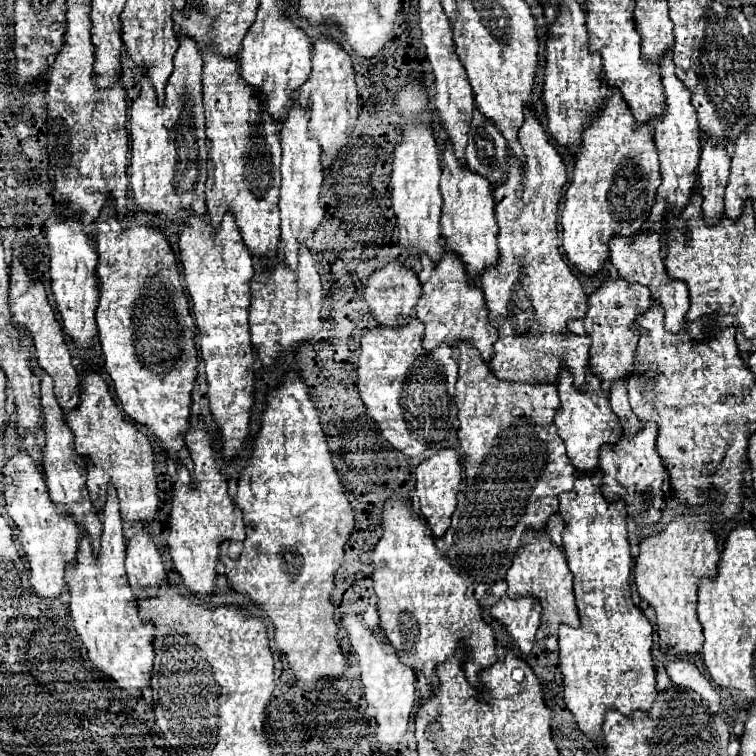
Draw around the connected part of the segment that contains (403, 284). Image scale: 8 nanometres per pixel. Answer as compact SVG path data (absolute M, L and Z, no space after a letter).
M394 258L386 266L374 270L370 274L366 290L364 290L364 298L370 306L370 312L378 320L378 324L394 326L394 324L402 324L402 320L398 320L398 316L410 316L412 314L412 308L416 306L420 292L422 292L422 284L420 284L416 272L408 266L404 266L398 258Z

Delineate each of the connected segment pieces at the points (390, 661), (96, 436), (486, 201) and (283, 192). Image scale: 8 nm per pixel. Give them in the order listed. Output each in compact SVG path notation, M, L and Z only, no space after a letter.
M346 612L346 614L342 614L342 622L348 630L350 644L356 652L356 656L358 656L358 664L360 664L360 670L362 670L362 686L364 686L366 704L374 710L374 718L378 722L376 736L386 746L398 744L406 734L408 718L414 714L414 708L416 708L416 688L414 688L416 674L414 674L412 668L402 664L398 652L388 650L390 646L388 646L384 636L376 636L374 632L364 628L362 614Z
M84 368L80 378L80 402L76 408L64 414L66 424L76 436L76 452L86 462L88 490L96 510L102 510L104 494L108 484L116 488L120 500L122 518L128 522L150 522L158 510L156 496L156 474L154 474L154 452L148 436L144 436L132 422L124 418L124 412L116 406L108 384L102 380L98 370Z
M450 142L444 144L442 152L442 180L440 180L440 192L444 198L442 204L442 236L446 238L446 244L450 250L454 250L460 260L466 264L468 276L474 278L476 274L482 274L482 270L490 264L498 262L498 226L494 220L494 202L492 202L492 184L474 172L466 162L458 160L454 156L454 148Z
M292 104L286 112L286 118L280 124L280 142L282 142L282 186L280 186L280 218L282 218L282 234L280 234L280 250L286 256L290 268L298 264L298 248L310 234L320 228L324 218L324 210L318 204L320 186L322 186L322 164L320 164L320 144L316 138L308 136L308 106Z

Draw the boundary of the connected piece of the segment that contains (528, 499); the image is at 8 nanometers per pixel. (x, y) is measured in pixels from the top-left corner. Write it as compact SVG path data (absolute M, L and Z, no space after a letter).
M458 342L458 364L460 364L460 376L456 382L456 406L458 406L458 420L460 420L460 428L458 428L458 438L460 438L460 448L462 448L462 458L464 458L464 486L458 492L458 506L452 514L452 532L454 532L454 542L452 542L452 556L454 560L462 566L462 570L472 576L472 580L500 580L506 576L506 568L510 566L510 560L516 552L516 548L520 548L520 534L526 528L534 528L540 530L546 526L548 518L558 510L558 494L568 492L574 486L574 466L566 454L564 442L556 432L556 424L554 424L554 410L558 408L560 400L558 400L558 390L554 382L508 382L508 380L500 380L490 366L482 360L480 352L470 344L470 342Z

